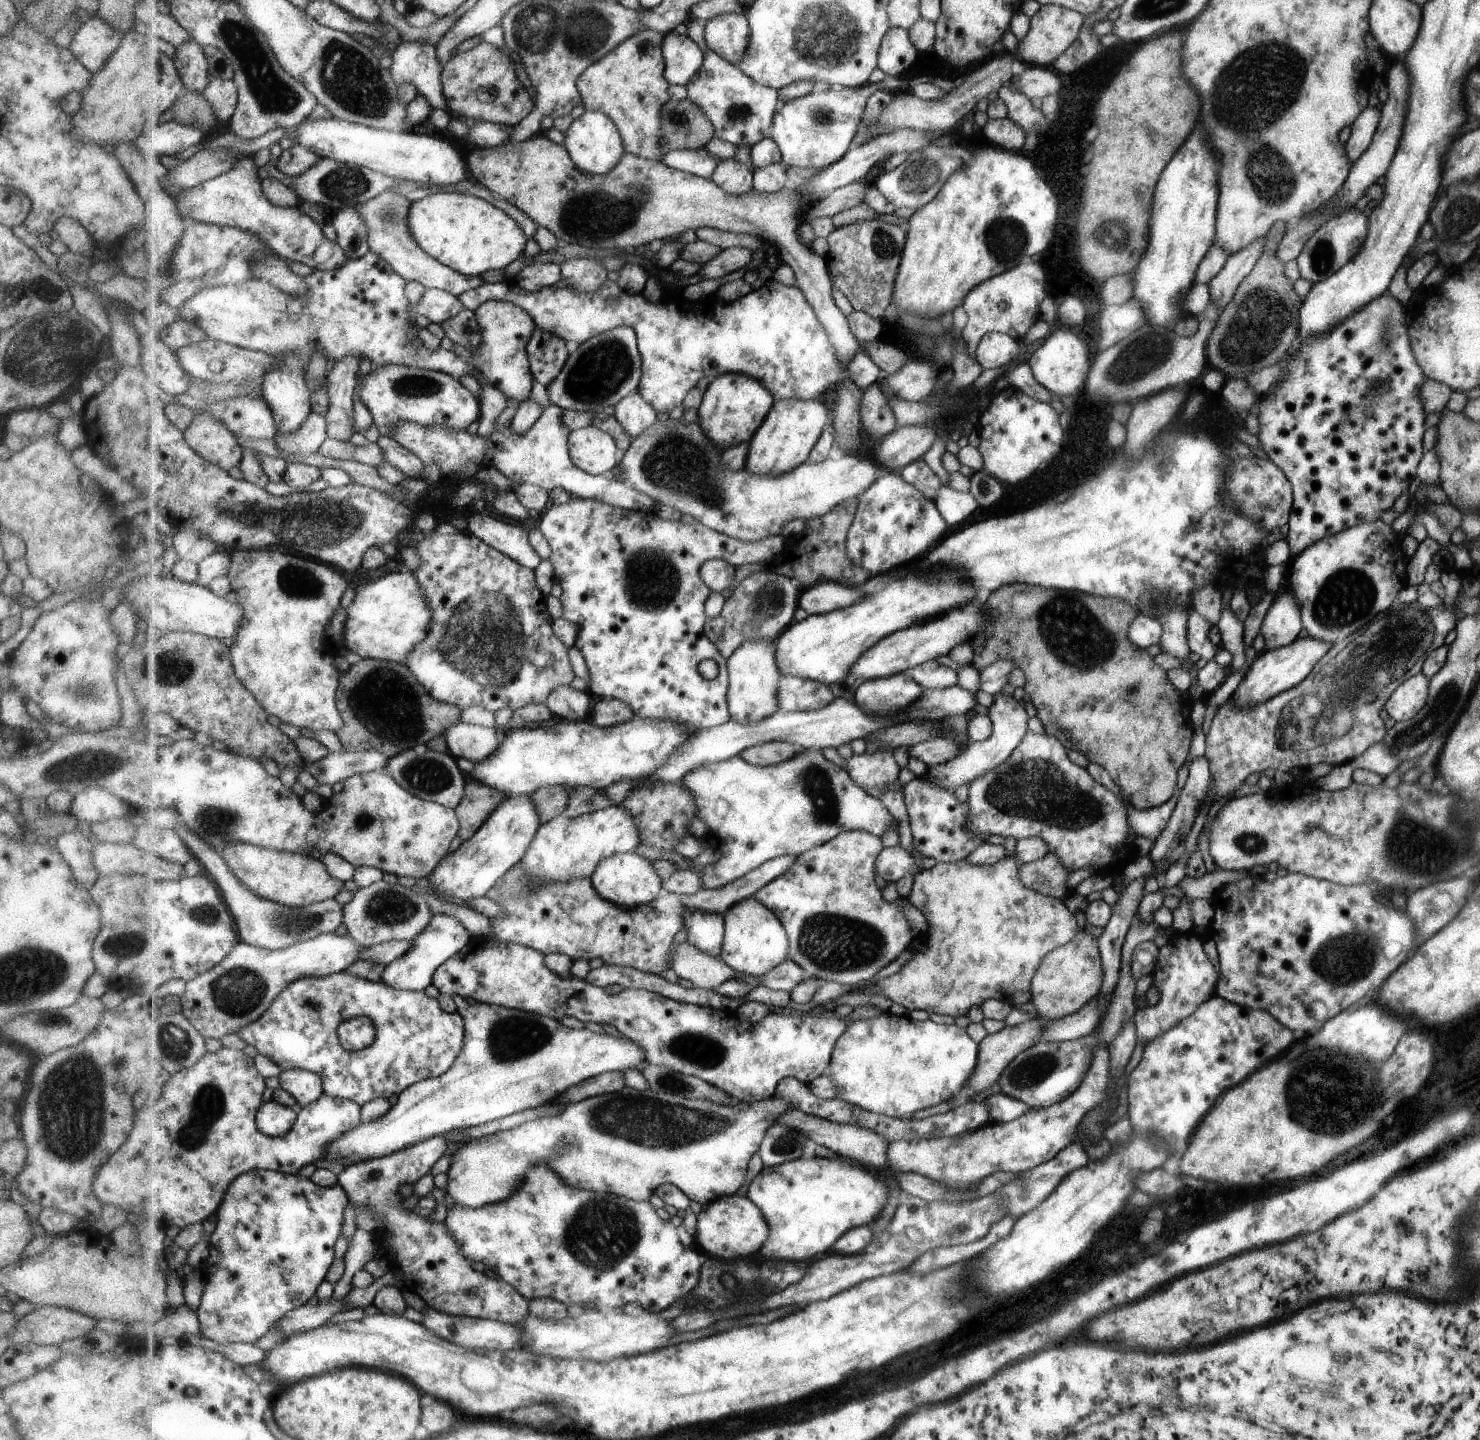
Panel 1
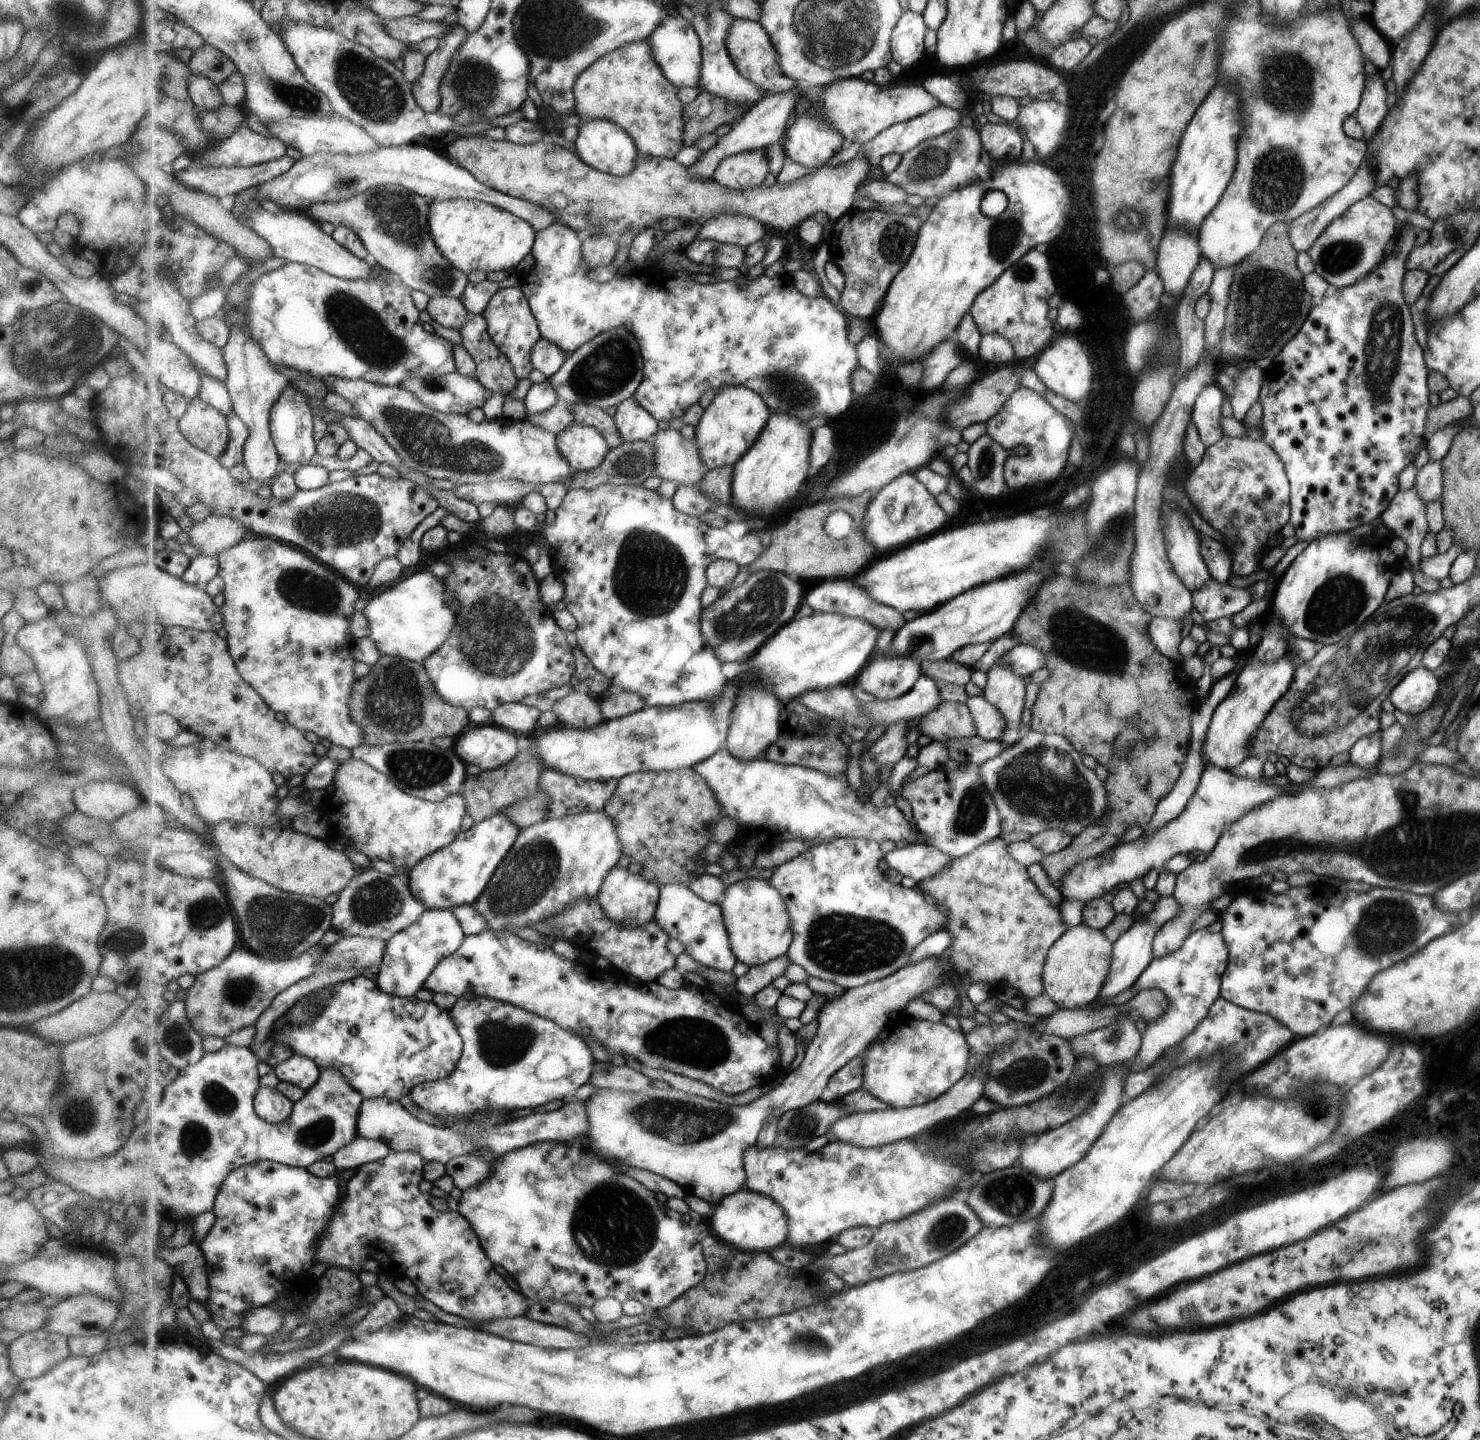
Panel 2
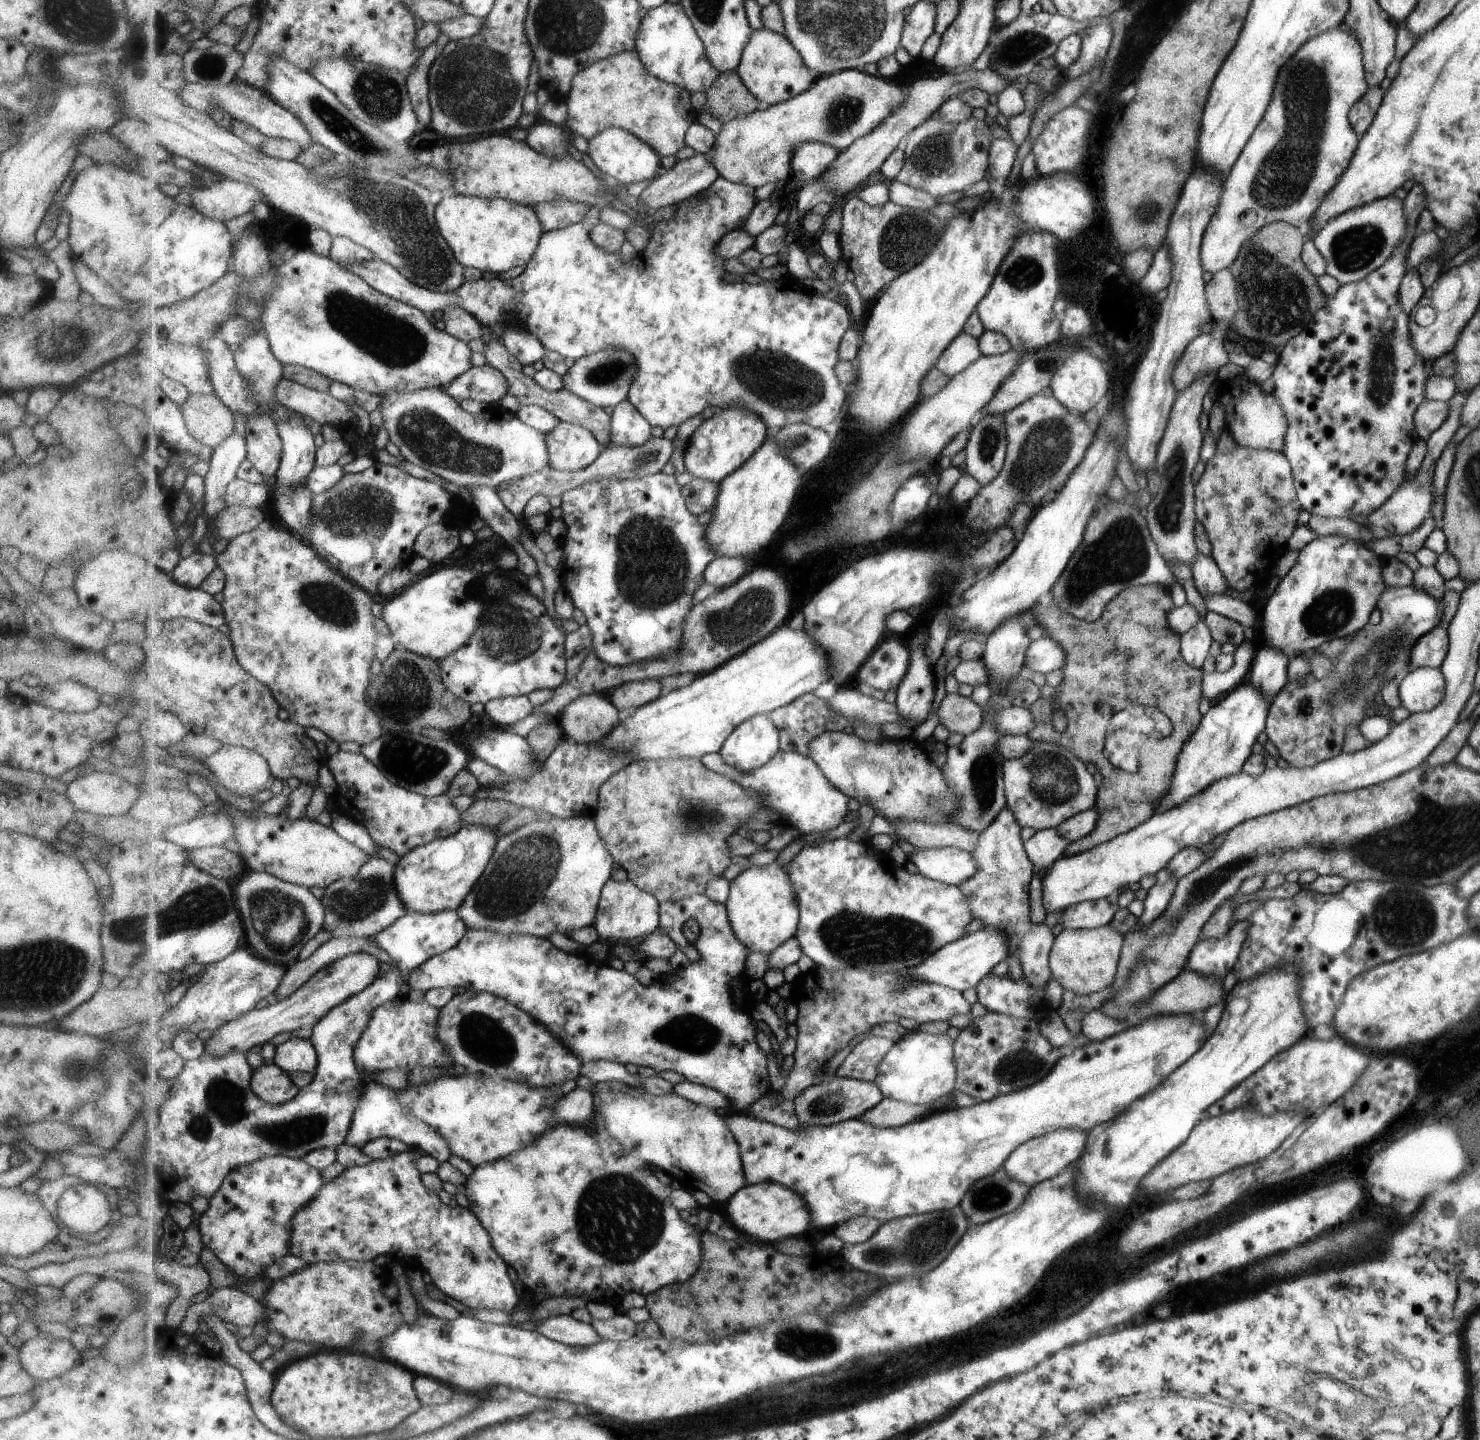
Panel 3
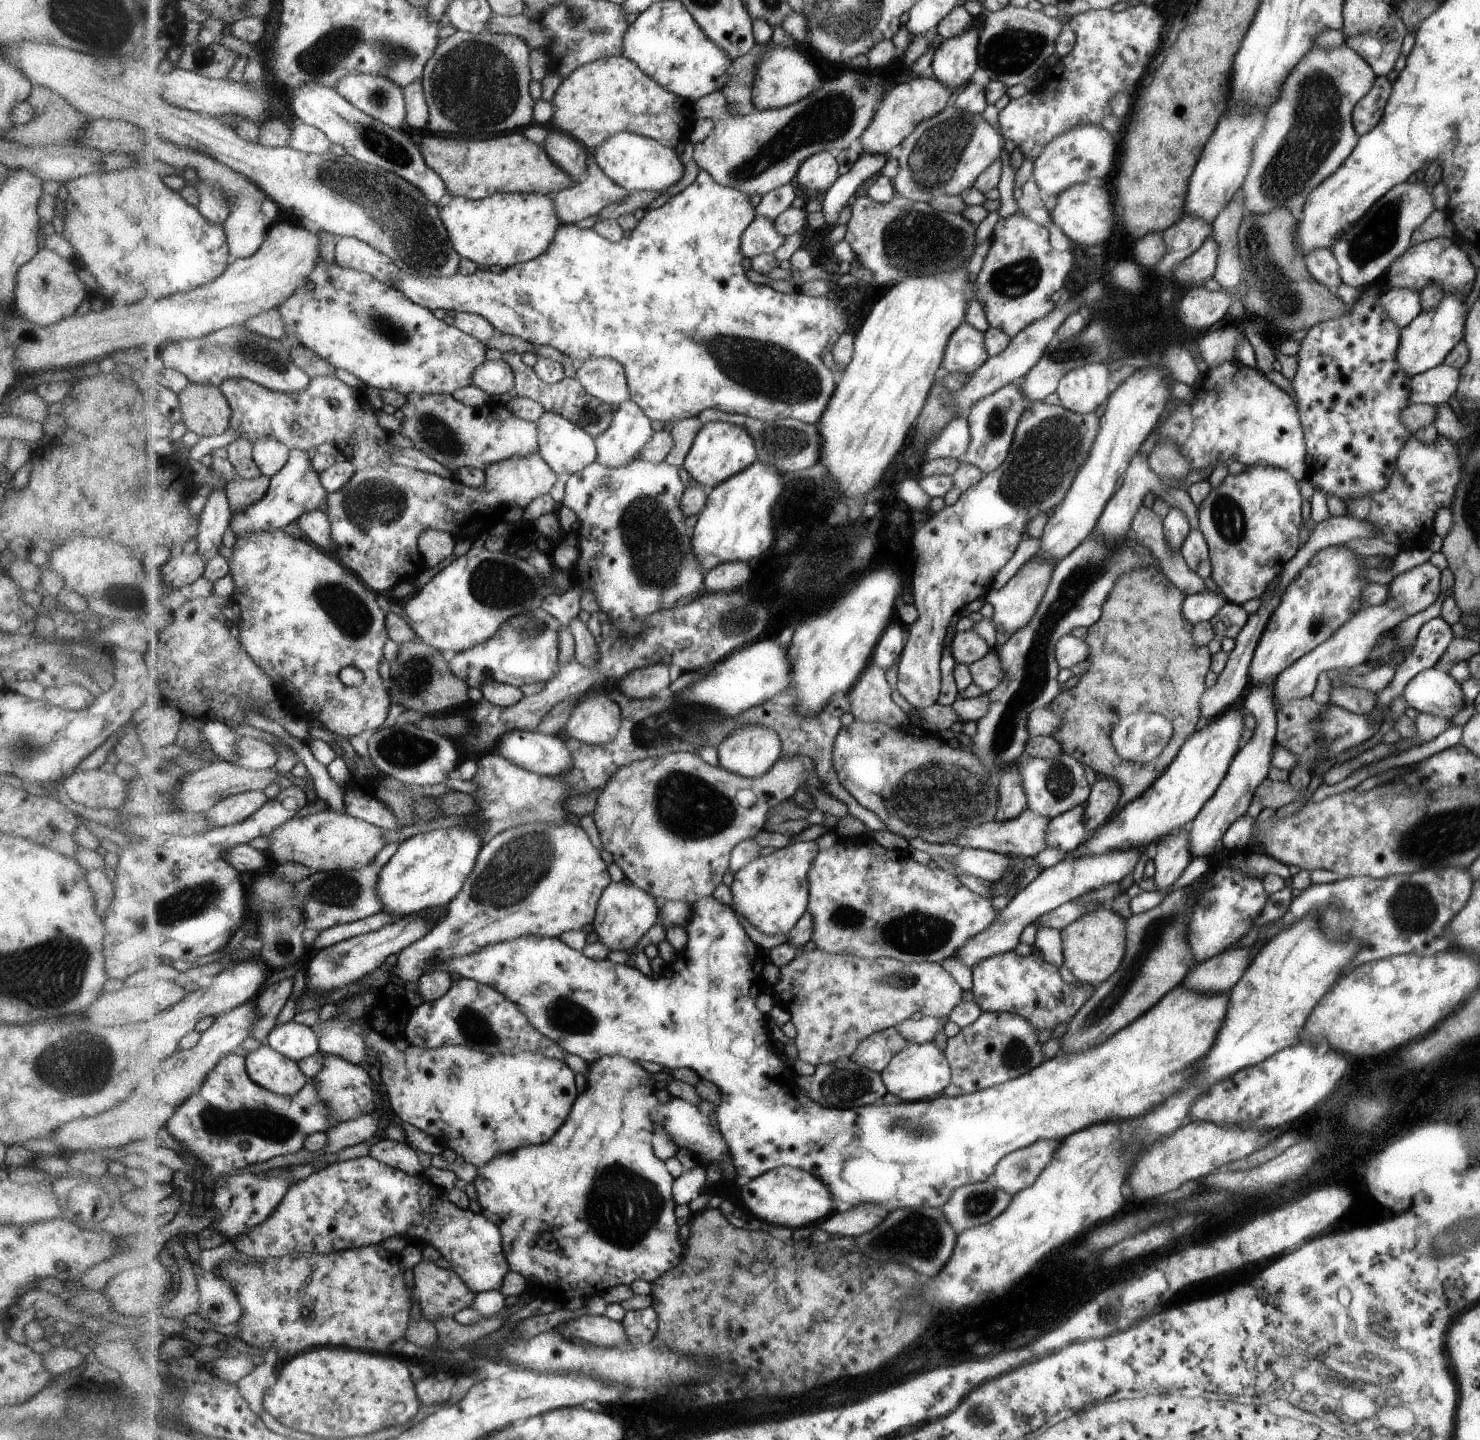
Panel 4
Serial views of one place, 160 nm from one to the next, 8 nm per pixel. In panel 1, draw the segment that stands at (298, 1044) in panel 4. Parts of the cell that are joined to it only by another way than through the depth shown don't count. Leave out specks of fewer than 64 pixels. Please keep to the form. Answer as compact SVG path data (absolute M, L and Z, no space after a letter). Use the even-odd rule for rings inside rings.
M295 1068L295 1070L283 1071L279 1079L280 1087L289 1092L291 1096L295 1096L299 1109L317 1104L321 1096L326 1093L319 1074L309 1070Z

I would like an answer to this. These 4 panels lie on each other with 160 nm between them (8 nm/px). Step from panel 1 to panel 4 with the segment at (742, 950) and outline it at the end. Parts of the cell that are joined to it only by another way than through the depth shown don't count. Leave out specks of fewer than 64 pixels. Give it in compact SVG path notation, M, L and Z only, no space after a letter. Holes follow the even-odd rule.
M796 842L753 860L734 875L733 910L765 935L789 934L809 909L808 875L818 855L817 842Z

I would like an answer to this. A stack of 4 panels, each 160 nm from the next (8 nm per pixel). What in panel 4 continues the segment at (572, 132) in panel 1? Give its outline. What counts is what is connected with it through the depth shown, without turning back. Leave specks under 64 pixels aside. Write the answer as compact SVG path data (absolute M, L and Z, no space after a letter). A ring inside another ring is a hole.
M626 131L607 138L593 153L603 172L629 192L667 190L683 178L685 170L685 160L677 154L676 148L669 148L653 138Z

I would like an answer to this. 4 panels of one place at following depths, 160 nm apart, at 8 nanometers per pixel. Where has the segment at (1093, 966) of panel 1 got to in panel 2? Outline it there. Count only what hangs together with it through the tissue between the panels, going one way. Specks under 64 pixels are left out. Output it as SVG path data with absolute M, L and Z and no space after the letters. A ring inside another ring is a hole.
M1077 924L1066 932L1050 948L1042 967L1042 994L1047 994L1061 1010L1082 1009L1093 1003L1101 991L1110 970L1113 944L1101 930Z

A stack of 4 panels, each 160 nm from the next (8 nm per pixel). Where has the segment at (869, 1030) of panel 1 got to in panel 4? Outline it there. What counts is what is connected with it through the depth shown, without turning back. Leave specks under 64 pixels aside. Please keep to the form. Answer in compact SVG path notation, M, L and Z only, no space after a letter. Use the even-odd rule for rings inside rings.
M934 1040L925 1043L910 1043L903 1048L881 1074L887 1090L899 1096L903 1102L921 1102L933 1100L943 1095L943 1090L951 1086L951 1066L946 1050L941 1050Z

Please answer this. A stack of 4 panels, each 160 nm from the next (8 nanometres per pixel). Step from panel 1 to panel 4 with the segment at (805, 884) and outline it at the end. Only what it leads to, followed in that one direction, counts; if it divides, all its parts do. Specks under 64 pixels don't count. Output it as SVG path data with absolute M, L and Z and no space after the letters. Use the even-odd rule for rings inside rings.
M871 838L868 839L852 839L852 840L837 840L837 842L827 849L819 850L819 855L815 858L811 871L809 872L810 892L809 894L809 912L813 914L813 936L811 941L815 944L816 948L829 952L829 954L853 954L859 958L895 958L899 962L907 962L907 964L919 964L921 962L941 963L947 960L959 946L966 944L967 940L974 936L991 924L991 920L997 916L997 910L991 908L991 902L988 898L978 896L977 893L971 892L966 885L963 885L957 877L953 877L949 872L942 870L940 867L929 868L923 866L919 862L915 862L911 858L911 854L907 850L887 850L881 844L877 844Z

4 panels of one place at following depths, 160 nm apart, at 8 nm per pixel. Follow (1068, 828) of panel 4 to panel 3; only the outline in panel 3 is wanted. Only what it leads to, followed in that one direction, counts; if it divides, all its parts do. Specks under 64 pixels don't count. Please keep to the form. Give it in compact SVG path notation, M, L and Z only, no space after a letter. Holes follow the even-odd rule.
M1051 827L1035 831L1023 844L1035 870L1038 868L1045 870L1064 854L1069 843L1066 838L1060 837L1056 827Z

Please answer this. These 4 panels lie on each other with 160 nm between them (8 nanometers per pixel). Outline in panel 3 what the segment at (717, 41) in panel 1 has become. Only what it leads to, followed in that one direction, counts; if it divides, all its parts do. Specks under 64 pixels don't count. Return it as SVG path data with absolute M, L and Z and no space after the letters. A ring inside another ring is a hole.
M767 28L753 32L738 71L762 106L776 105L805 92L820 76L804 63L798 48L785 35Z

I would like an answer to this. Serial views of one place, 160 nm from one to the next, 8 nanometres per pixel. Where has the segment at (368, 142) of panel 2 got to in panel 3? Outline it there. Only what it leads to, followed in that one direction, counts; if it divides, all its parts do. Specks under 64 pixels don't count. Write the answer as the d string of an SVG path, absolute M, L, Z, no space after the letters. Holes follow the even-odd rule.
M245 81L230 82L223 86L187 82L177 94L193 108L206 113L215 109L226 110L235 120L258 128L268 137L294 140L304 148L315 143L310 130L290 110L273 100L265 90L255 88Z

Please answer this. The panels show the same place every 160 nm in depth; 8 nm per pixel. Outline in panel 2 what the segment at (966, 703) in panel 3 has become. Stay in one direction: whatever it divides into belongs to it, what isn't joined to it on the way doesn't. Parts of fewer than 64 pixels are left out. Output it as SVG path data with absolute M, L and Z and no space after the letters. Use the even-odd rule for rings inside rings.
M943 702L936 710L916 721L921 734L933 741L947 742L975 735L969 710L965 704Z

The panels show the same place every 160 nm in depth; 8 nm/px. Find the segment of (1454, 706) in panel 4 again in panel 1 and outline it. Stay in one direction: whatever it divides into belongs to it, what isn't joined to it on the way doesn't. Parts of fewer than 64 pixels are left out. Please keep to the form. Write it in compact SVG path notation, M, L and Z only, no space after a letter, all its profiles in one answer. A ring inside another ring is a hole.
M1421 673L1415 674L1390 693L1385 712L1395 722L1408 720L1418 714L1426 704L1428 691L1428 678Z

